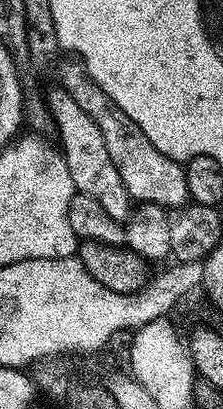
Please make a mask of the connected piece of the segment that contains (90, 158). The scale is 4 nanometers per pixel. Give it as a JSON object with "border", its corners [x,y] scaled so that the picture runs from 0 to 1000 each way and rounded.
{"border":[[[336,269],[323,281],[323,289],[260,291],[256,328],[265,323],[283,335],[283,386],[309,401],[309,430],[327,430],[341,467],[381,479],[417,479],[417,489],[435,489],[435,499],[453,499],[453,509],[471,509],[471,518],[507,538],[565,545],[596,523],[596,487],[578,479],[561,450],[543,450],[543,421],[525,421],[507,391],[489,391],[471,333],[453,333],[453,313],[435,313],[426,296],[381,274]]]}

